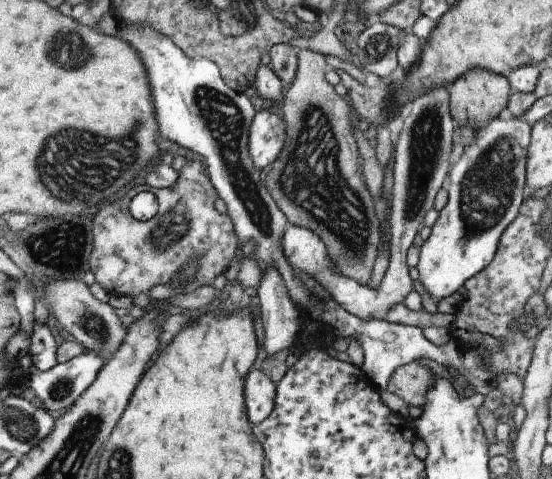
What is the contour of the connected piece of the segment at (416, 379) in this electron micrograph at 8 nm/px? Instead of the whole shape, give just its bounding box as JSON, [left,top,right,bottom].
[387,362,436,407]

